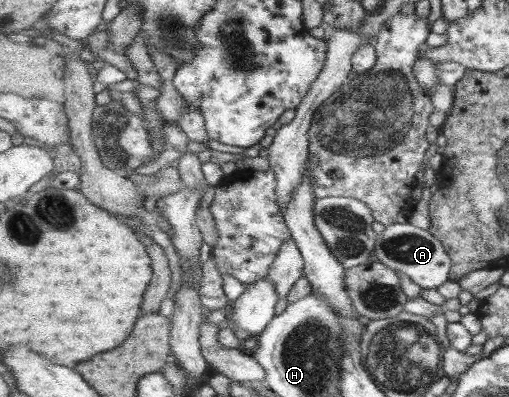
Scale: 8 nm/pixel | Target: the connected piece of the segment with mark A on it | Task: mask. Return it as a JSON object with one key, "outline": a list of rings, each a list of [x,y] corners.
{"outline":[[[409,222],[385,226],[384,231],[378,236],[374,255],[378,262],[390,266],[396,272],[405,273],[424,289],[437,290],[451,279],[453,260],[446,252],[443,241],[430,230],[420,229]]]}

